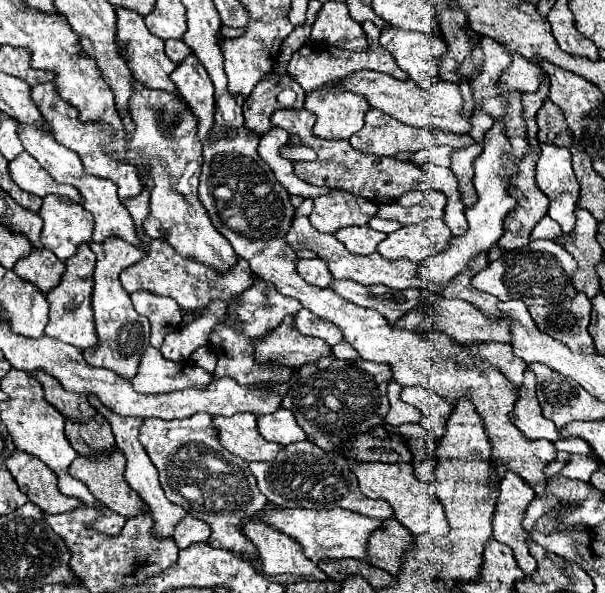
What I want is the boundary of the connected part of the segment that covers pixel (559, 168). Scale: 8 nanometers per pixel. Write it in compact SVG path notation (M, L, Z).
M541 144L541 156L535 164L535 182L549 198L549 216L569 234L575 226L575 202L579 182L571 168L571 154L565 148Z

